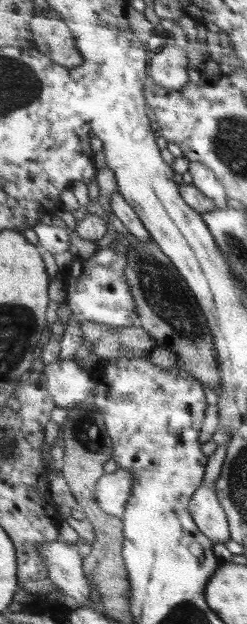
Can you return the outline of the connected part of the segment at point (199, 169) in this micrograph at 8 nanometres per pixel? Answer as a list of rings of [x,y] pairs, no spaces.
[[[192,161],[189,164],[189,173],[192,175],[192,184],[197,187],[205,197],[209,197],[215,203],[216,208],[228,208],[227,192],[224,185],[216,178],[204,163]]]

